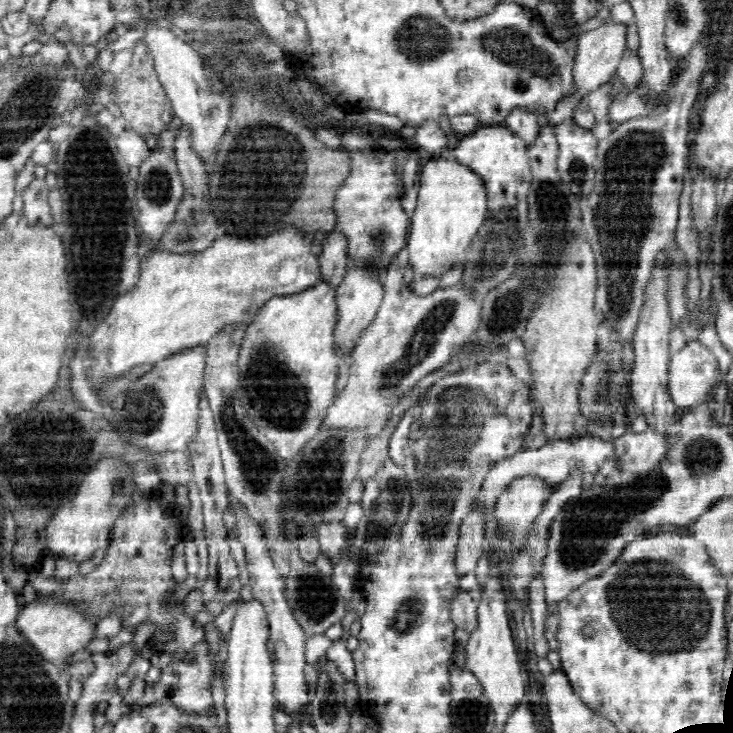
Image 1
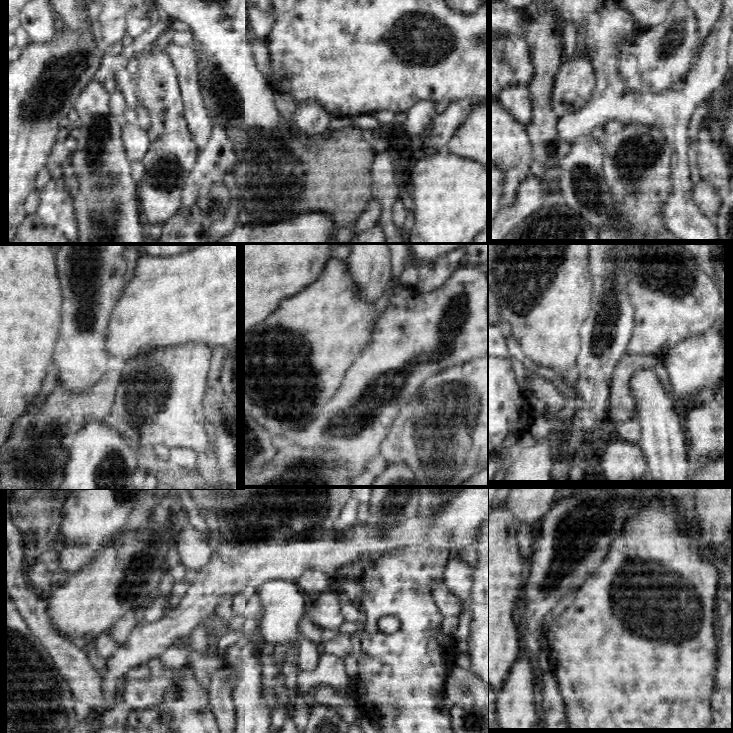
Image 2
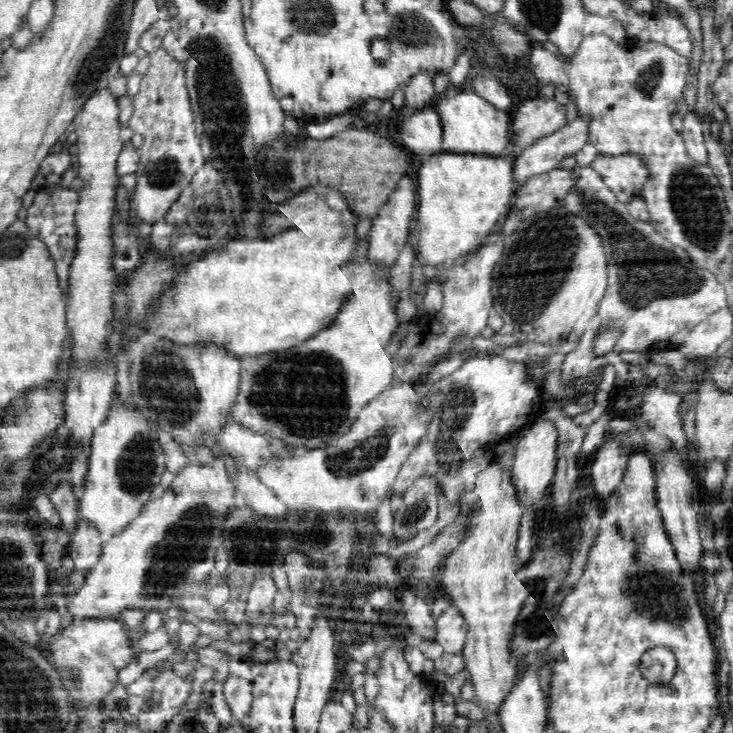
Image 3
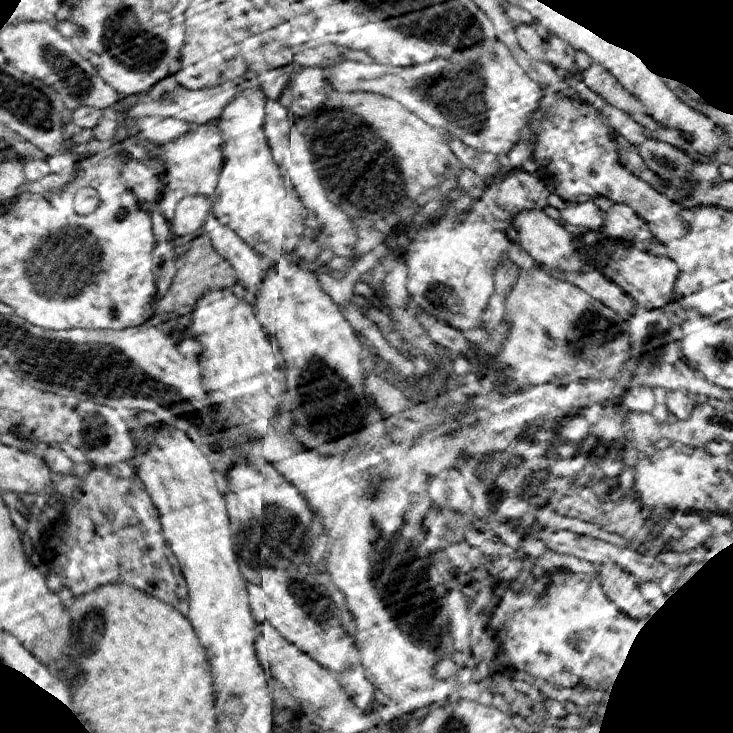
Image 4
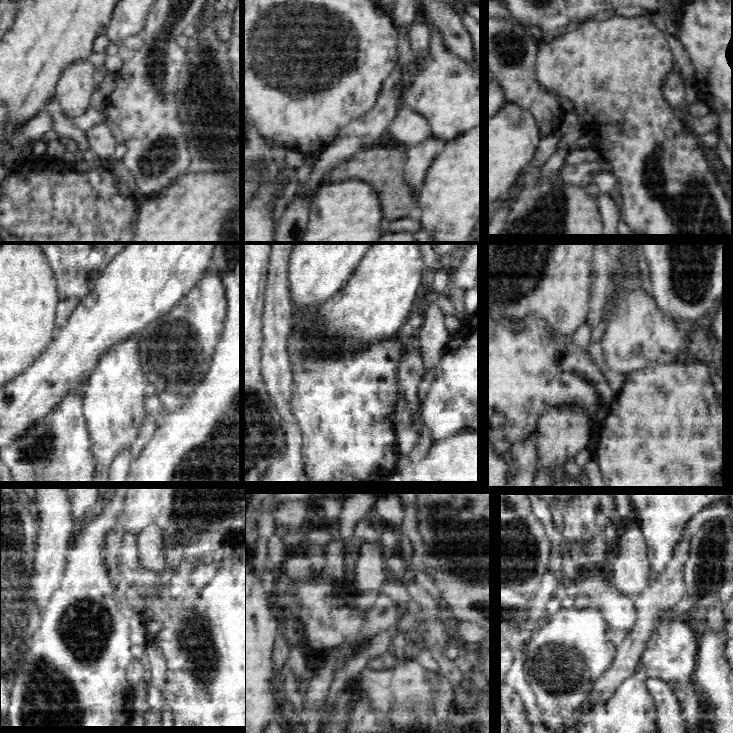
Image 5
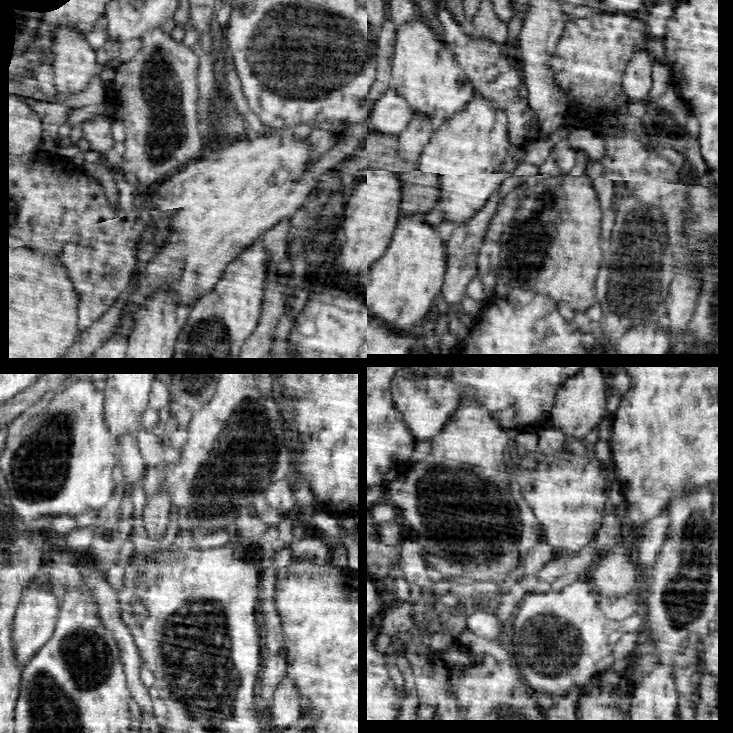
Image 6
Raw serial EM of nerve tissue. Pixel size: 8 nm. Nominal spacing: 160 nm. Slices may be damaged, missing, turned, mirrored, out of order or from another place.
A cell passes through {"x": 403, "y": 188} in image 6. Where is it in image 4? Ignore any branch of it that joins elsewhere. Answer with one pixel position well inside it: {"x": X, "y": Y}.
{"x": 199, "y": 268}

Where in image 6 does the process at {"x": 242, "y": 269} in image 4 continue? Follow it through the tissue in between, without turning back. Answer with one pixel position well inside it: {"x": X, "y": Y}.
{"x": 418, "y": 135}

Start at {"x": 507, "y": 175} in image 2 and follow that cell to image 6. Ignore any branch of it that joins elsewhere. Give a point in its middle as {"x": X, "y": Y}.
{"x": 425, "y": 73}

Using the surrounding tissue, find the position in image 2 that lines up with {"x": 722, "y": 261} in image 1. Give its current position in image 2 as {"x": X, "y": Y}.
{"x": 712, "y": 252}

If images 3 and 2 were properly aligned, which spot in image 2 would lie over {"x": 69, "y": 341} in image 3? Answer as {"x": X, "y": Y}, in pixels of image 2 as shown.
{"x": 62, "y": 336}

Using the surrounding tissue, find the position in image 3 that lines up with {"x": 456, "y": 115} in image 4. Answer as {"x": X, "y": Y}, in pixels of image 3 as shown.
{"x": 625, "y": 297}

